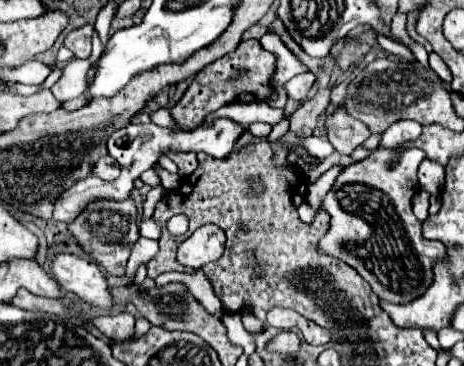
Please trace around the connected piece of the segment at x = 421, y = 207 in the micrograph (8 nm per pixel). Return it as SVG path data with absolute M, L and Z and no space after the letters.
M422 190L422 192L418 192L418 194L414 196L414 200L412 200L412 204L414 204L414 214L416 214L420 220L426 220L426 218L428 218L428 208L430 208L428 198L430 198L430 194Z

